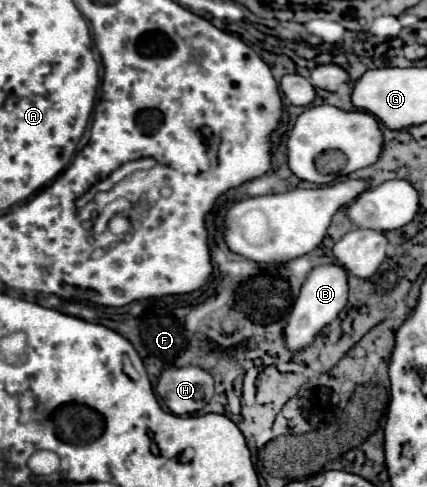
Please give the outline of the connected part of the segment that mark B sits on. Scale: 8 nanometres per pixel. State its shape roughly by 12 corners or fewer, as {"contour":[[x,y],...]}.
{"contour":[[342,266],[314,268],[284,326],[302,352],[346,306]]}

